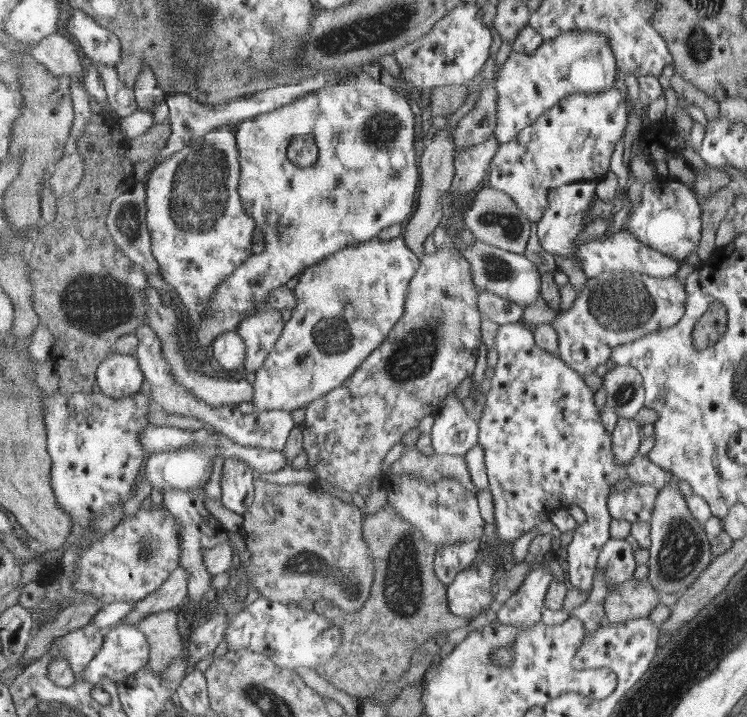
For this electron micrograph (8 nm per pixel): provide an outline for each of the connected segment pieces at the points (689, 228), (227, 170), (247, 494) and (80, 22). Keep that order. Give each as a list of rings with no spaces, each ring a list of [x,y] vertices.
[[[655,178],[647,183],[641,194],[637,208],[632,208],[629,219],[623,225],[623,230],[636,235],[639,242],[659,250],[679,262],[689,258],[691,252],[698,250],[702,237],[701,204],[690,184],[668,179]]]
[[[227,125],[213,129],[213,131],[203,136],[194,136],[181,152],[177,152],[172,157],[161,161],[161,163],[153,165],[151,171],[146,176],[146,184],[148,185],[146,189],[146,207],[153,254],[161,266],[160,276],[167,284],[170,284],[179,295],[182,304],[186,307],[190,315],[190,325],[194,329],[196,328],[197,322],[201,322],[201,318],[209,312],[209,298],[217,291],[217,288],[219,288],[221,284],[224,284],[225,280],[228,280],[229,276],[232,276],[233,272],[236,272],[237,268],[245,263],[245,260],[248,260],[254,255],[251,248],[253,248],[253,232],[255,232],[255,228],[257,228],[257,223],[255,223],[255,219],[253,219],[251,215],[245,213],[245,207],[243,207],[242,197],[240,196],[240,178],[240,149],[238,148],[237,131],[231,132],[231,126]]]
[[[228,458],[221,478],[222,504],[243,516],[255,500],[256,478],[254,469],[247,462]]]
[[[71,5],[71,15],[67,24],[67,31],[79,43],[82,55],[101,62],[101,65],[117,66],[121,60],[121,40],[117,39],[118,34],[105,28],[96,18],[84,9]]]

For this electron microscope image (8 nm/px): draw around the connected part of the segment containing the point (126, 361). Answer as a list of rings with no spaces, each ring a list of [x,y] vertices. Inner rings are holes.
[[[111,351],[97,373],[100,391],[115,399],[137,395],[146,387],[146,378],[136,355]]]

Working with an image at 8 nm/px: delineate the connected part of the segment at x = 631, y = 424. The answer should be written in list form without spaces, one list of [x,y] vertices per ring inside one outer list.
[[[618,418],[613,433],[613,447],[620,466],[628,466],[628,462],[639,458],[641,444],[641,428],[633,418]]]

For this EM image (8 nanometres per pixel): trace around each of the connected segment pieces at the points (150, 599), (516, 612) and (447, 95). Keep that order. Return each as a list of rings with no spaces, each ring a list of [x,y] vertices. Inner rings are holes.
[[[179,566],[155,592],[137,601],[135,609],[127,615],[124,624],[139,625],[149,614],[176,609],[179,604],[189,601],[189,572]]]
[[[541,564],[533,567],[527,573],[521,589],[496,612],[497,622],[517,627],[539,623],[541,610],[546,607],[545,597],[551,581],[553,571],[549,565]]]
[[[451,84],[451,86],[437,86],[427,96],[431,101],[432,118],[439,123],[459,110],[467,96],[467,84]]]

